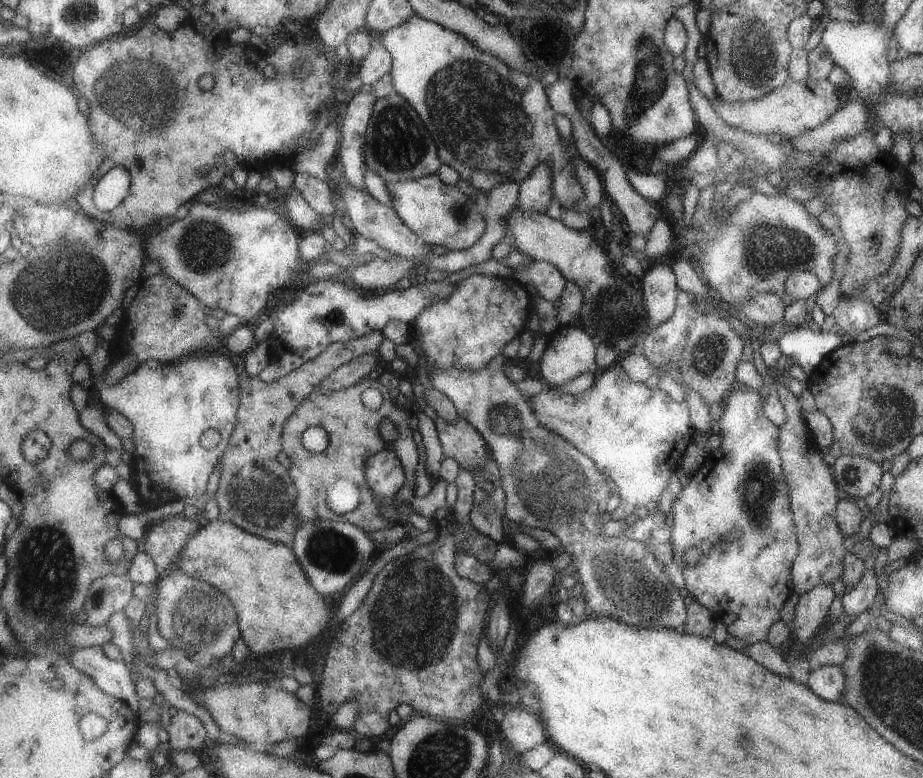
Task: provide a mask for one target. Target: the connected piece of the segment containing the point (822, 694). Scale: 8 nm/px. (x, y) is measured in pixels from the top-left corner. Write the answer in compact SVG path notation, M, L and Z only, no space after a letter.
M822 665L809 672L806 682L822 700L838 703L846 686L845 671L840 665Z

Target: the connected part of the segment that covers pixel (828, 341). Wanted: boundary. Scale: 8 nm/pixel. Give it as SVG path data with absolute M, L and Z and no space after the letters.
M806 325L798 328L787 328L780 336L779 348L785 357L796 360L810 378L816 366L820 366L826 356L843 345L841 335L835 332L823 332L809 329Z

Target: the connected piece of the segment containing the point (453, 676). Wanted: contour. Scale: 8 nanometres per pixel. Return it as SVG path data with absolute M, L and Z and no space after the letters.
M464 469L457 483L459 499L454 512L461 525L455 529L451 526L444 528L438 540L422 545L413 553L390 562L390 566L386 566L378 575L374 588L364 604L340 626L326 656L320 690L323 710L333 718L346 702L357 700L361 715L354 726L354 732L374 742L386 738L387 732L391 729L390 712L396 710L400 704L411 705L417 714L459 723L466 723L470 714L480 710L482 692L478 648L484 616L490 604L490 594L486 592L482 583L464 578L457 571L457 554L462 551L477 555L480 551L480 562L486 564L492 562L499 543L481 533L471 521L476 504L475 473Z

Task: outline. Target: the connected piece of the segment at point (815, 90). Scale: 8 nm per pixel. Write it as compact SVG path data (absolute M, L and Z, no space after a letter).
M788 77L782 86L756 100L728 102L718 94L708 100L716 116L728 126L753 135L768 137L771 134L779 134L786 139L791 139L801 135L805 130L817 127L839 109L837 87L826 79L814 80L809 77L802 82L796 82Z

